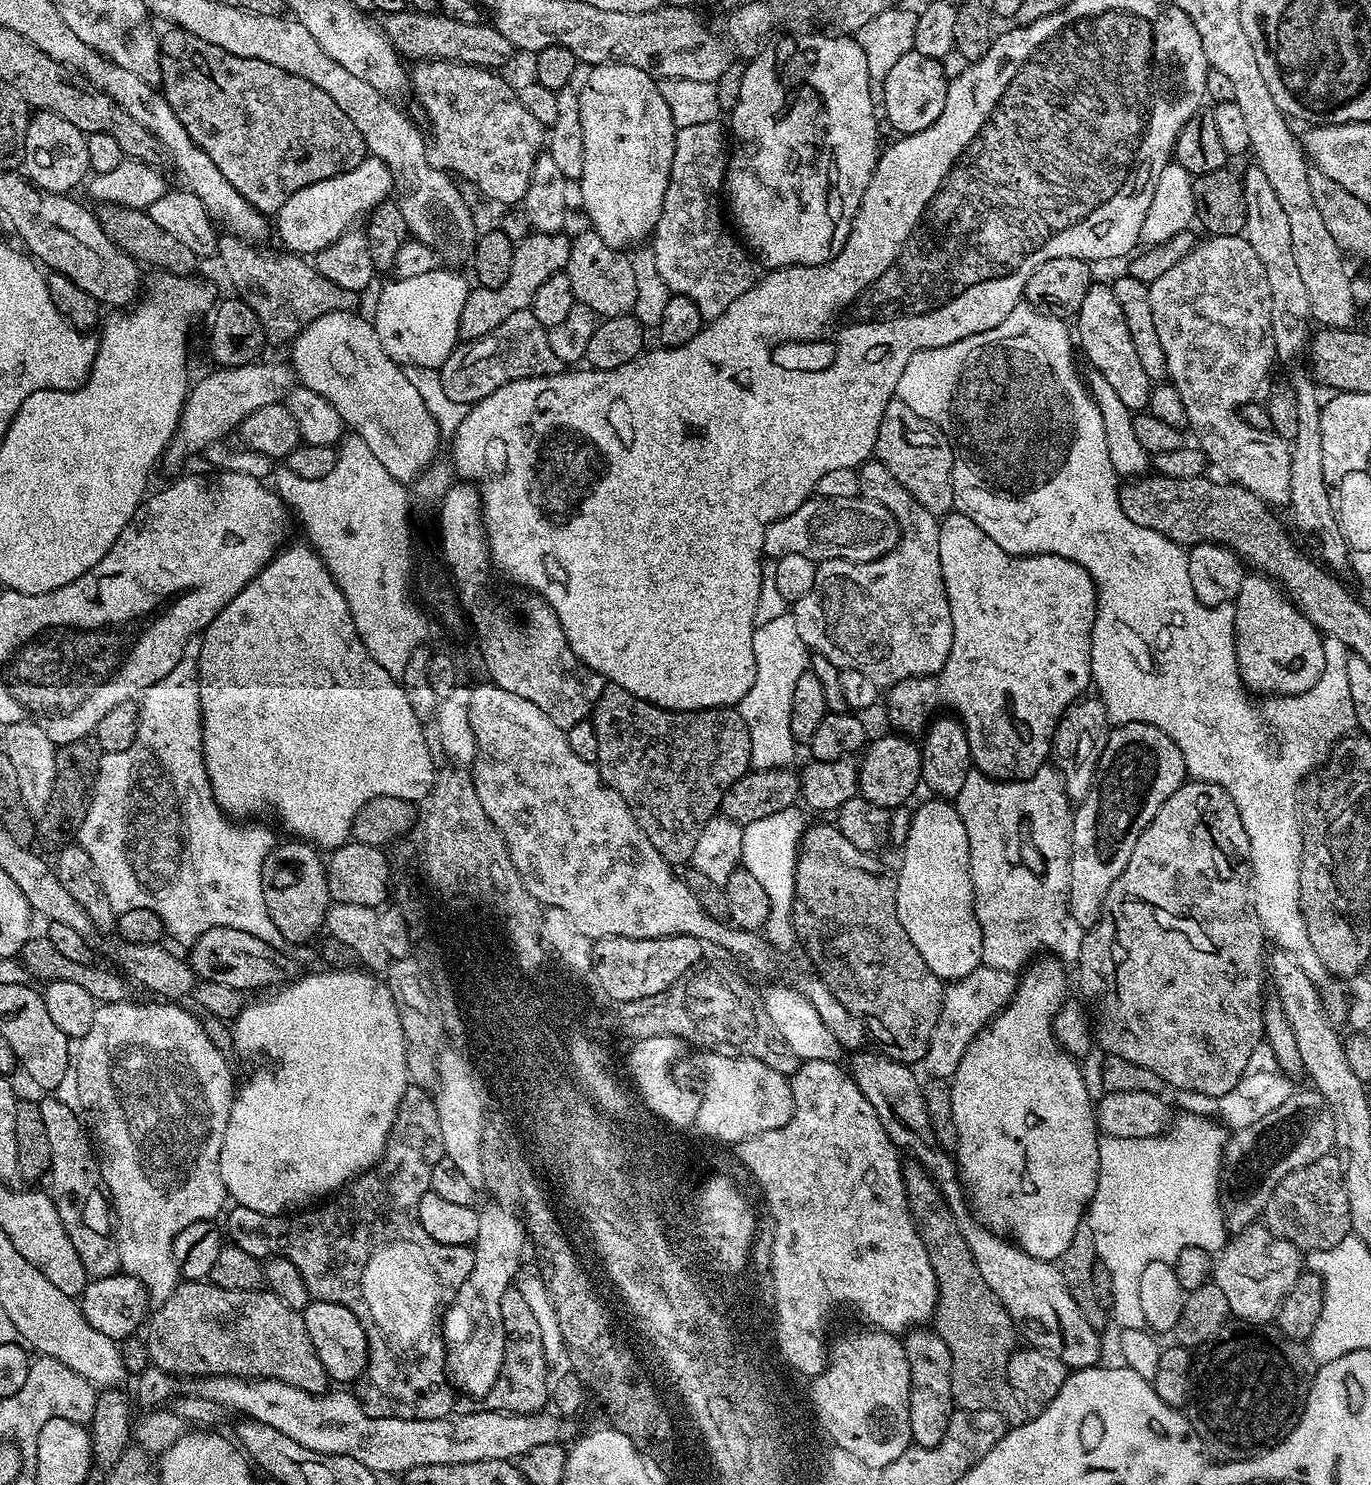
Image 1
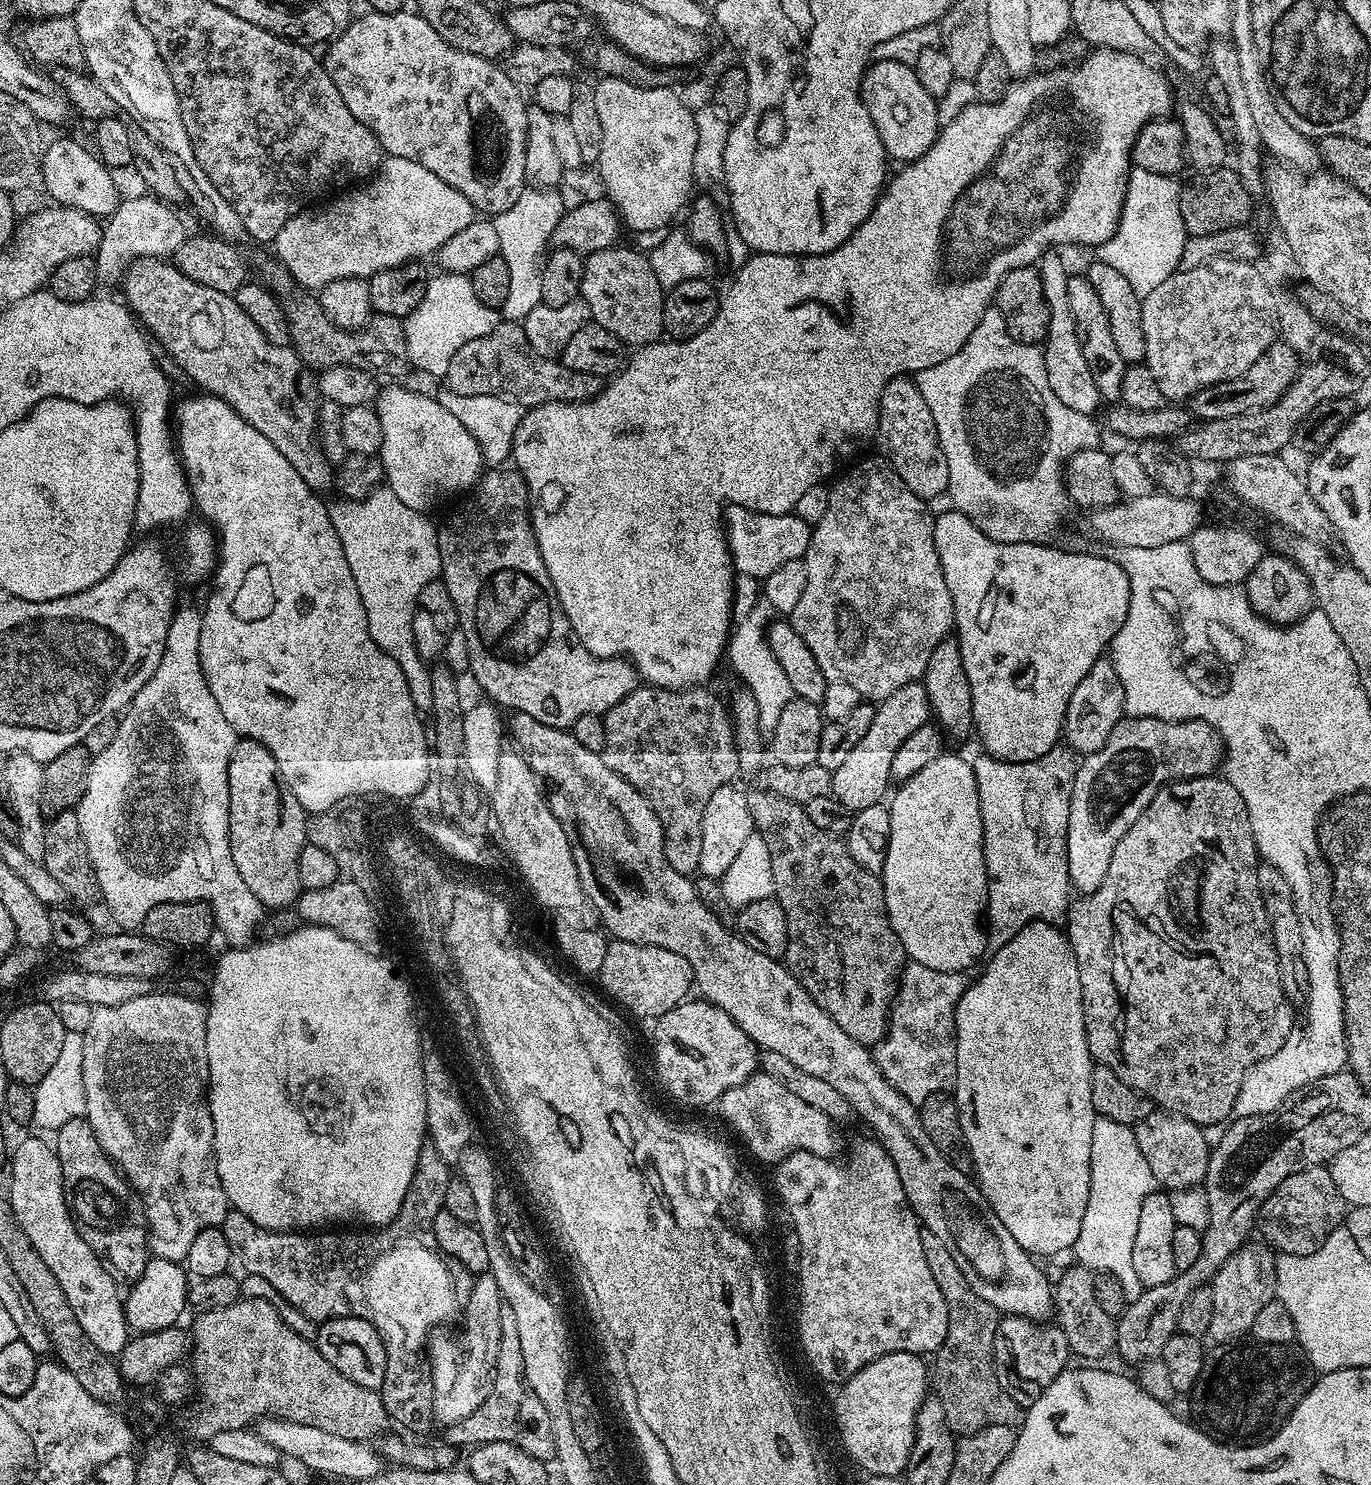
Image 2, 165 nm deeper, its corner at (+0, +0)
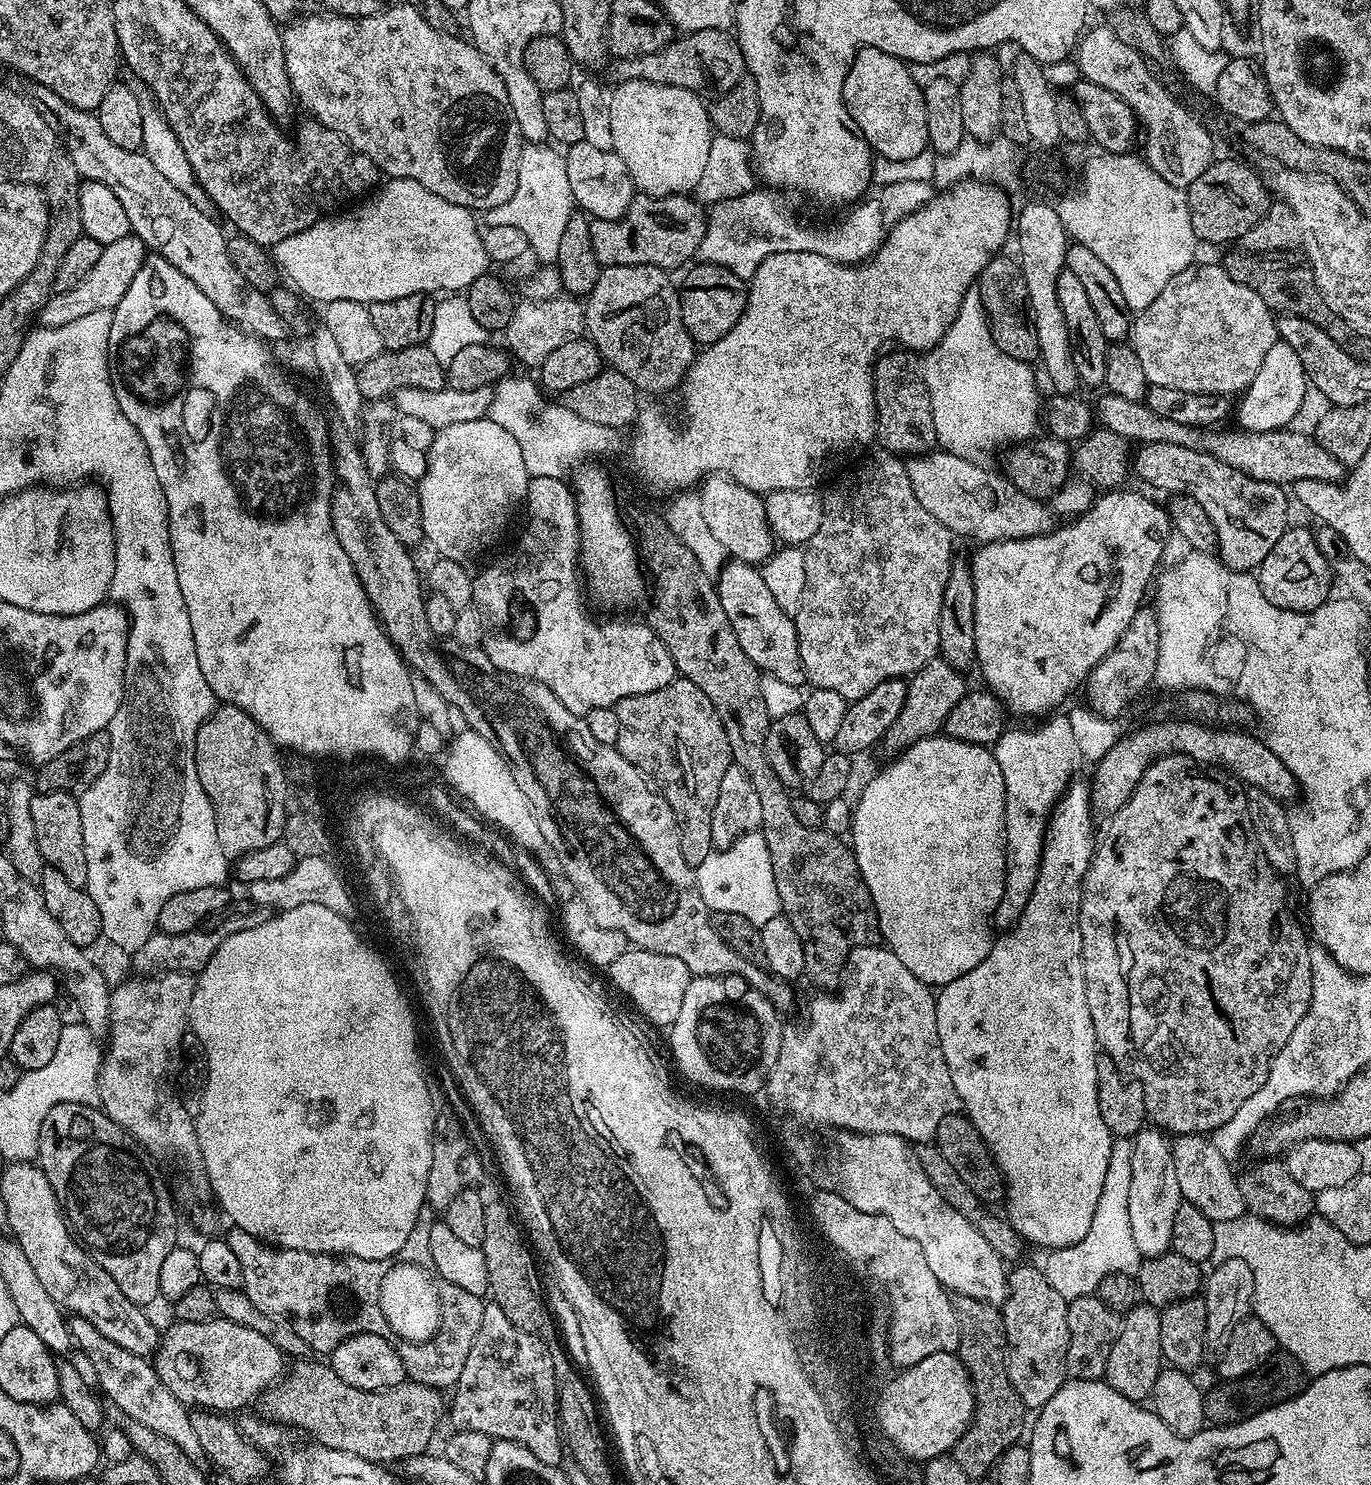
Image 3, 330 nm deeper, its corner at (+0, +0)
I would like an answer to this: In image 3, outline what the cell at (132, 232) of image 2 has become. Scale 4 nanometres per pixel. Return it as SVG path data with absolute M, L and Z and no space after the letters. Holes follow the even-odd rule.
M129 234L126 238L118 238L104 244L102 258L98 258L98 266L74 286L74 290L56 292L41 307L38 320L43 327L57 328L66 326L68 322L74 322L78 318L84 318L86 314L105 309L105 305L122 302L122 294L130 290L130 282L134 282L134 274L144 266L146 249L138 237Z

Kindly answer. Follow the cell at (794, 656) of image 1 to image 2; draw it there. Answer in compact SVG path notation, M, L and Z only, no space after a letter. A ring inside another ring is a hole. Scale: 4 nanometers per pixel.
M759 602L750 610L744 620L733 627L726 649L727 663L732 663L736 676L743 687L754 694L754 702L758 704L758 722L765 733L770 734L778 726L778 718L782 715L786 702L793 700L792 687L786 679L782 666L778 666L778 658L774 658L774 650L768 645L768 626L777 619L774 606L767 602Z

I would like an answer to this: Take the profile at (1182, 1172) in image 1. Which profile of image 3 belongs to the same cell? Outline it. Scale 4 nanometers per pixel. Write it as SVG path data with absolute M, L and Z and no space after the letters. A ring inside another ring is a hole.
M1116 1138L1110 1150L1110 1166L1106 1166L1106 1179L1102 1185L1102 1198L1098 1198L1098 1210L1094 1210L1094 1219L1086 1238L1074 1246L1053 1248L1042 1263L1046 1282L1062 1294L1064 1300L1073 1300L1095 1294L1098 1282L1106 1274L1121 1272L1135 1276L1141 1261L1134 1246L1134 1234L1130 1234L1130 1154L1132 1141L1128 1138Z

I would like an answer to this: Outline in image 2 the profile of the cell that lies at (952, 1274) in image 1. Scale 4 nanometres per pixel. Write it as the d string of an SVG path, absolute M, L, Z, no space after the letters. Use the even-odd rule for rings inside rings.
M931 1234L922 1235L922 1250L926 1250L926 1266L930 1266L930 1274L934 1274L934 1282L938 1282L938 1290L942 1290L942 1298L946 1298L946 1306L948 1307L948 1329L946 1330L946 1338L942 1342L942 1346L934 1354L934 1360L936 1360L936 1368L934 1364L934 1376L940 1379L940 1385L935 1385L935 1395L940 1397L942 1407L946 1410L946 1422L950 1422L950 1430L956 1433L957 1437L969 1436L975 1432L986 1429L990 1426L1005 1426L1006 1423L1010 1427L1018 1427L1024 1423L1025 1409L1018 1402L1014 1402L1014 1398L1010 1398L1010 1394L1006 1394L1006 1390L1002 1390L1002 1386L998 1382L996 1377L996 1367L992 1361L992 1347L994 1346L994 1334L996 1333L996 1326L998 1323L998 1313L994 1306L990 1306L990 1302L986 1302L981 1298L976 1291L966 1282L966 1274L962 1274L962 1270L958 1270L958 1262L954 1262L954 1258L950 1254L950 1250L946 1246L946 1242L942 1242L942 1238Z

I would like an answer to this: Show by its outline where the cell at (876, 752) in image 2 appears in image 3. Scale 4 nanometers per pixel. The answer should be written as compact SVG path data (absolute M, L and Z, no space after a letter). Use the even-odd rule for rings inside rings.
M942 658L926 662L926 666L913 672L907 681L906 703L902 706L902 714L898 714L894 726L886 730L882 748L892 752L891 754L899 754L914 742L937 735L943 729L950 710L954 710L954 706L958 706L958 702L964 697L966 691L964 676L965 673L961 669L948 664Z

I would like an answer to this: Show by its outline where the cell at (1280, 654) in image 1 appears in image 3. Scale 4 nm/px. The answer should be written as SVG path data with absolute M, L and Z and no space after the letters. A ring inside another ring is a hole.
M1289 526L1282 538L1274 542L1270 554L1266 554L1258 569L1262 594L1266 594L1266 598L1274 602L1274 606L1291 612L1312 612L1325 604L1329 600L1332 577L1331 566L1327 564L1322 550L1318 550L1316 534L1311 527Z

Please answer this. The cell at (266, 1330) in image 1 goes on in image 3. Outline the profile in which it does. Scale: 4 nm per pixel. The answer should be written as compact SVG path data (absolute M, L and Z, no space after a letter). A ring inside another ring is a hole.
M297 1359L287 1375L263 1393L262 1412L267 1419L289 1429L301 1428L312 1435L309 1437L314 1438L315 1443L328 1448L346 1450L358 1454L358 1458L384 1464L390 1460L403 1462L410 1456L423 1456L429 1451L428 1443L446 1408L437 1389L405 1382L381 1392L362 1390L350 1386L350 1382L342 1382L342 1378L334 1374L331 1363L319 1364L310 1359Z

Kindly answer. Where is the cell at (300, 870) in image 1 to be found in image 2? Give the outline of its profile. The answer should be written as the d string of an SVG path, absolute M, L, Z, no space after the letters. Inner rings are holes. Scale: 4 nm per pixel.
M237 739L228 763L228 785L230 858L242 874L242 882L265 909L293 907L302 891L298 858L309 843L304 808L282 778L274 754L256 740Z

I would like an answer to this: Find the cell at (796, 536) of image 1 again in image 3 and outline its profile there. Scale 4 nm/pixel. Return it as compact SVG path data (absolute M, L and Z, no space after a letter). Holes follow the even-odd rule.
M719 474L704 477L698 493L707 525L710 526L714 537L726 546L731 559L760 566L777 551L778 541L768 525L761 493L746 490L746 486L734 482L729 476Z

